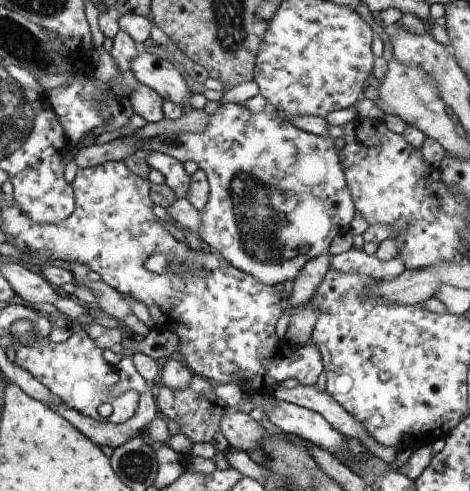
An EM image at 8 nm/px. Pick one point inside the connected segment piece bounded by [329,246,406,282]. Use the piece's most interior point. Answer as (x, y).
(353, 261)

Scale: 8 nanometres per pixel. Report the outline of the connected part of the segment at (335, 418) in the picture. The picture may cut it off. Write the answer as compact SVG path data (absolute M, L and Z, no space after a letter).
M316 383L313 385L297 385L287 388L280 384L274 388L271 395L276 399L297 404L320 413L328 424L342 435L354 437L362 441L373 454L374 458L381 459L387 464L396 460L398 449L382 446L377 443L349 412L325 389L318 390Z

